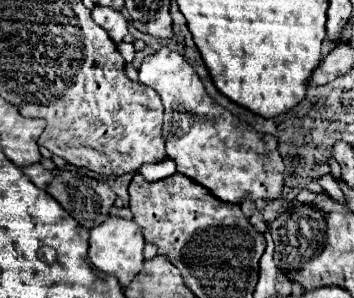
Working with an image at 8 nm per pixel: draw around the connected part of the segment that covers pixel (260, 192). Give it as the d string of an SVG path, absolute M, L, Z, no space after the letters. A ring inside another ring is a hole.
M160 48L156 54L144 58L138 80L154 88L162 98L162 136L166 140L168 158L176 162L180 174L208 188L212 196L232 204L240 204L242 200L276 200L282 194L284 162L278 154L278 140L270 134L254 132L252 126L212 102L184 56Z

